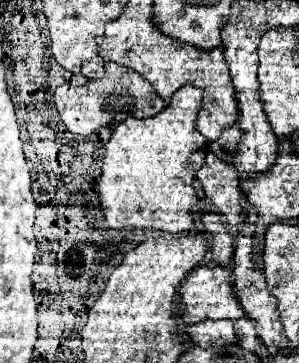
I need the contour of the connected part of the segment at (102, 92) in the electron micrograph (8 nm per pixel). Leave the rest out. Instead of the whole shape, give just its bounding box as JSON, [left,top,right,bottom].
[52,63,154,137]

